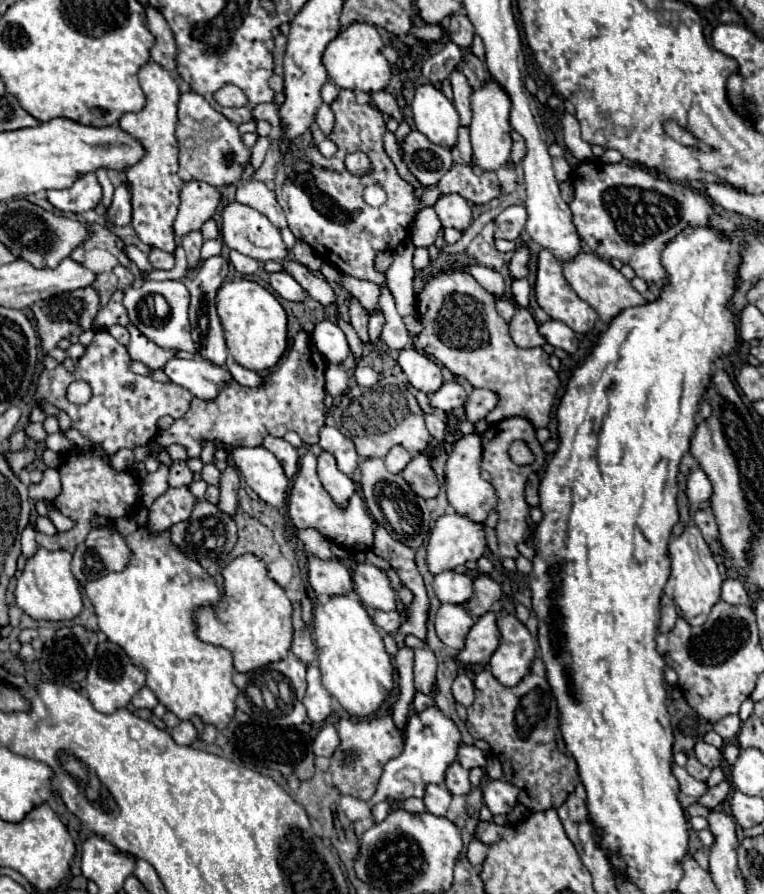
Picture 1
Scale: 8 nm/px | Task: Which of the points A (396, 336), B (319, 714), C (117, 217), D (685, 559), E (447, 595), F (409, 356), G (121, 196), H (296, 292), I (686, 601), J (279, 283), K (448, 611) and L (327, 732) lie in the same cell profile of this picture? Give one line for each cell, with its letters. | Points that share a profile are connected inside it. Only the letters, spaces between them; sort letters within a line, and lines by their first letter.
A
B
C G
D I
E
F
H J
K
L

